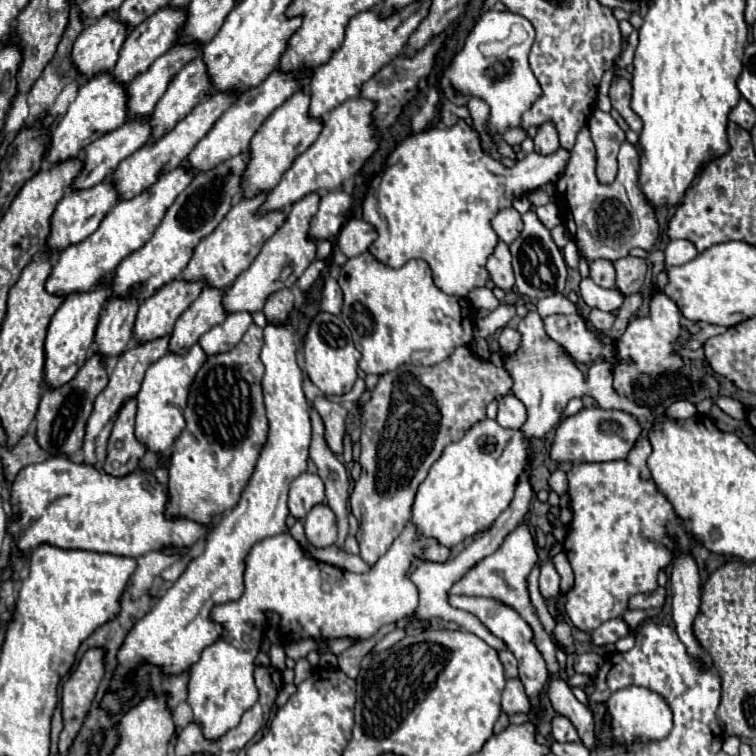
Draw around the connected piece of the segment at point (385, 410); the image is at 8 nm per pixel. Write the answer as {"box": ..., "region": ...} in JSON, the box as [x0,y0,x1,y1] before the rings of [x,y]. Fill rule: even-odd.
{"box":[350,346,512,564],"region":[[[468,346],[456,348],[440,364],[406,364],[378,378],[372,398],[364,404],[362,474],[350,496],[350,510],[360,520],[356,538],[364,562],[374,564],[404,530],[414,494],[444,446],[460,440],[476,422],[484,420],[488,402],[508,394],[510,388],[512,378],[506,370],[476,358]]]}

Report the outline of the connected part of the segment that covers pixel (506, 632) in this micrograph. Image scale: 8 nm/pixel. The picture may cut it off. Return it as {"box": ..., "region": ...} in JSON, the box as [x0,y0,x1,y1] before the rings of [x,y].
{"box":[448,594,548,698],"region":[[[448,594],[448,602],[450,606],[454,608],[460,608],[460,610],[466,610],[466,612],[472,612],[494,636],[502,638],[504,644],[508,646],[508,650],[516,656],[518,660],[518,666],[520,666],[520,680],[526,688],[526,694],[528,698],[534,698],[538,696],[546,682],[548,682],[548,670],[546,670],[546,662],[542,658],[542,654],[538,654],[538,648],[532,644],[532,630],[530,626],[526,626],[526,622],[520,618],[518,612],[510,610],[508,606],[502,606],[500,602],[494,602],[490,598],[468,598],[468,596],[456,596],[456,594]]]}

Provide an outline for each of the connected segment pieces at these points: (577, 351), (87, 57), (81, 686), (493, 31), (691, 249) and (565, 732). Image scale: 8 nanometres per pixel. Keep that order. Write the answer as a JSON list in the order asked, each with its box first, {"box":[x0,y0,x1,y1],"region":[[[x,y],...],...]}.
[{"box":[544,314,616,364],"region":[[[554,314],[544,320],[546,334],[560,342],[566,352],[578,362],[578,364],[590,364],[598,358],[606,362],[614,362],[616,358],[616,346],[614,344],[602,344],[588,328],[580,314]]]},{"box":[72,14,126,78],"region":[[[106,14],[94,22],[90,22],[82,34],[76,38],[72,48],[72,64],[76,66],[78,76],[94,78],[96,74],[110,72],[114,68],[114,62],[118,60],[118,50],[122,48],[122,42],[126,40],[126,26],[118,22],[118,18],[112,14]]]},{"box":[60,648,104,754],"region":[[[98,648],[88,650],[78,662],[76,670],[62,686],[62,722],[64,728],[60,732],[60,754],[66,754],[72,740],[76,738],[88,708],[94,700],[98,684],[104,676],[104,652]]]},{"box":[444,10,542,132],"region":[[[488,10],[480,15],[476,26],[468,34],[462,50],[444,68],[444,76],[450,80],[452,88],[458,94],[478,96],[490,106],[486,126],[492,132],[506,132],[510,128],[518,128],[522,122],[522,114],[530,110],[532,104],[542,96],[542,88],[528,64],[532,42],[534,42],[534,28],[526,18],[509,10],[501,12]]]},{"box":[664,240,698,268],"region":[[[672,240],[666,246],[664,254],[666,254],[666,268],[668,268],[668,266],[682,266],[682,264],[686,264],[688,260],[698,256],[698,250],[696,250],[696,246],[690,240]]]},{"box":[552,714,578,742],"region":[[[554,714],[554,718],[552,718],[552,736],[558,742],[574,742],[574,740],[578,740],[576,728],[562,714]]]}]

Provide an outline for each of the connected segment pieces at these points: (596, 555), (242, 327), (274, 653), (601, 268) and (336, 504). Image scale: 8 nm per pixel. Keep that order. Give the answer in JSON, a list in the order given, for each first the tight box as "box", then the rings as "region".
[{"box":[564,436,692,632],"region":[[[640,436],[640,442],[622,460],[598,462],[598,464],[574,464],[568,472],[568,494],[574,520],[564,542],[564,552],[574,572],[574,586],[568,590],[566,614],[572,624],[582,632],[596,630],[610,618],[622,618],[628,612],[628,598],[634,594],[650,594],[658,588],[658,570],[666,568],[674,560],[674,548],[692,550],[692,536],[682,530],[680,518],[674,514],[670,502],[660,494],[650,478],[646,460],[650,456],[648,436]]]},{"box":[198,312,252,356],"region":[[[248,312],[228,314],[226,320],[222,324],[214,326],[212,330],[208,330],[198,340],[198,344],[206,356],[228,352],[242,340],[242,334],[248,330],[250,324],[252,324],[252,316]]]},{"box":[270,644,286,670],"region":[[[274,644],[274,646],[272,646],[272,650],[270,650],[272,666],[274,666],[274,668],[278,668],[278,670],[284,670],[284,668],[286,668],[286,666],[284,666],[284,658],[286,658],[284,648],[282,648],[280,644]]]},{"box":[590,260,616,290],"region":[[[598,260],[590,264],[590,278],[594,280],[594,284],[598,284],[600,288],[608,288],[608,290],[616,290],[616,272],[612,262],[606,260]]]},{"box":[310,408,348,550],"region":[[[312,408],[310,410],[312,422],[312,442],[310,442],[310,460],[318,468],[318,476],[326,486],[326,504],[334,510],[338,520],[338,540],[336,548],[344,550],[344,540],[348,536],[348,472],[344,464],[336,458],[336,454],[328,448],[324,440],[324,422],[320,414]]]}]

